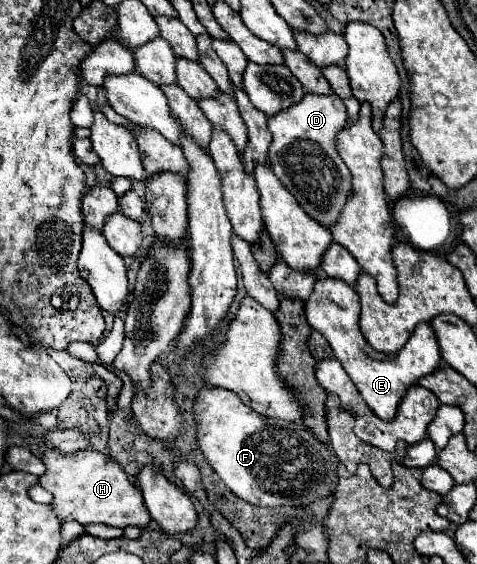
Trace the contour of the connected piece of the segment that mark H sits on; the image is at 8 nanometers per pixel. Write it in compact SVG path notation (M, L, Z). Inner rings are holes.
M53 449L41 451L41 461L45 463L45 473L39 475L39 485L51 491L51 509L61 521L77 521L81 525L103 523L111 527L135 525L139 529L147 527L151 515L143 503L141 491L129 483L127 475L109 455L95 449L83 449L75 453L59 453Z

